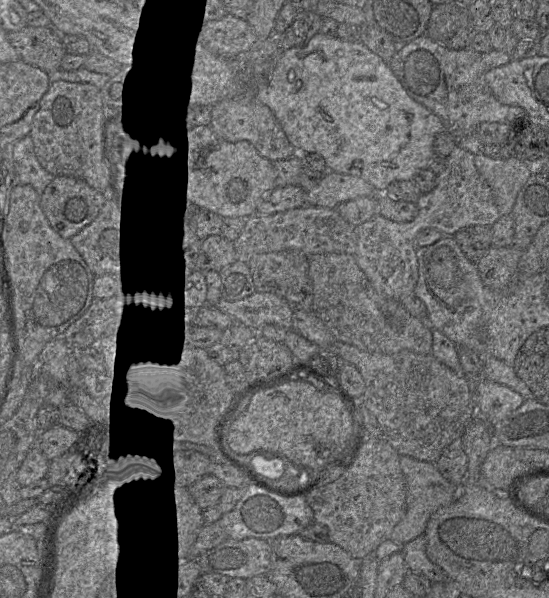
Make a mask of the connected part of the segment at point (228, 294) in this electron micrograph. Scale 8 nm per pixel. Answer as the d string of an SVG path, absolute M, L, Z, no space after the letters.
M238 259L219 276L221 298L228 302L242 300L256 291L246 259Z

